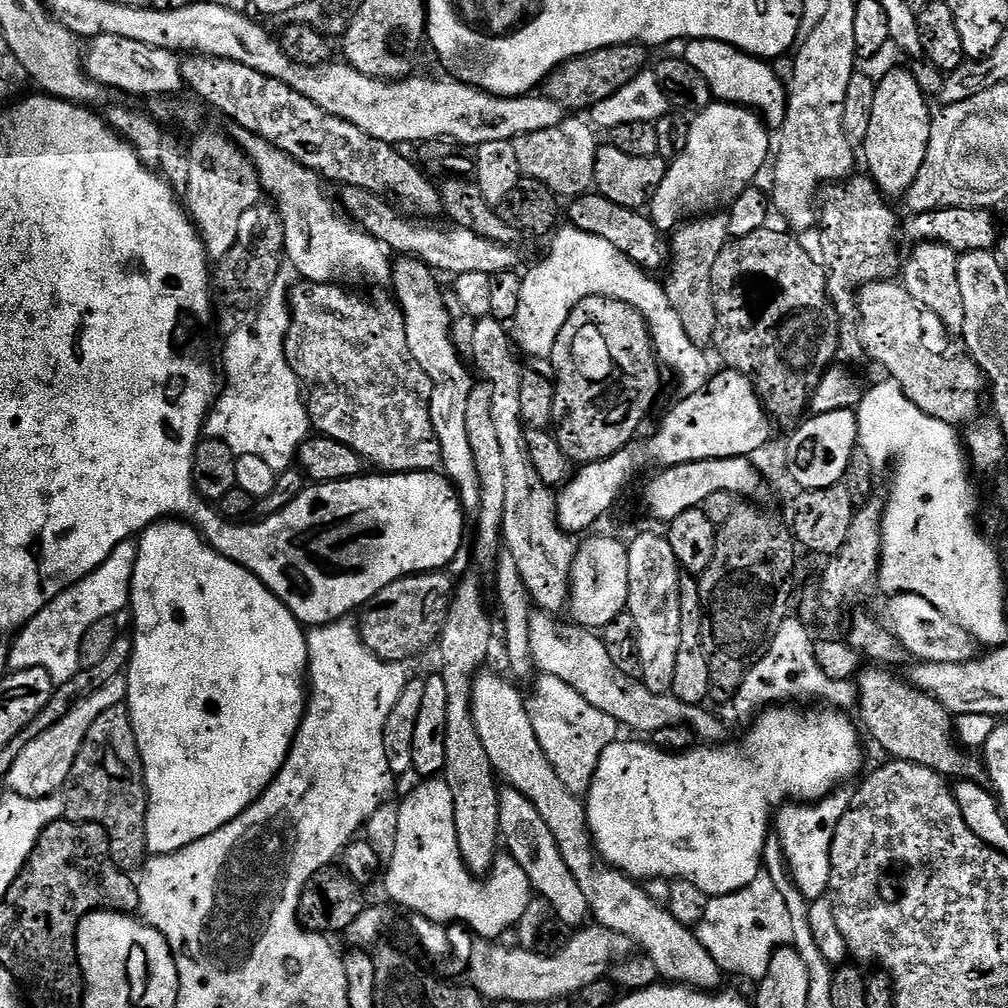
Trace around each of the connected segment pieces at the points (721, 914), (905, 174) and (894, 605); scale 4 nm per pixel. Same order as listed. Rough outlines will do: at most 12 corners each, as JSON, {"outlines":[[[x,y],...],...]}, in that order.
{"outlines":[[[767,874],[711,897],[694,931],[751,982],[792,943],[790,910]],[[907,67],[876,80],[862,145],[885,197],[918,178],[934,112]],[[897,592],[888,624],[913,661],[964,664],[976,641],[926,598]]]}

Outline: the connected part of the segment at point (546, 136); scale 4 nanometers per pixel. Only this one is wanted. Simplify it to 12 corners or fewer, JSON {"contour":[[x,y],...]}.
{"contour":[[587,119],[512,141],[521,173],[560,198],[596,182]]}

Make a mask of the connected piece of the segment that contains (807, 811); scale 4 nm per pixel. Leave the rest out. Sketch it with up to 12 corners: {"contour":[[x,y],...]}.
{"contour":[[837,790],[774,816],[794,886],[829,895],[830,846],[852,801]]}

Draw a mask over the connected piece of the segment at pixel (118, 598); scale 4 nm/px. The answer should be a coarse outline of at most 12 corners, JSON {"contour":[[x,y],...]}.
{"contour":[[124,540],[13,639],[11,671],[53,685],[82,671],[82,634],[129,607],[138,558]]}

